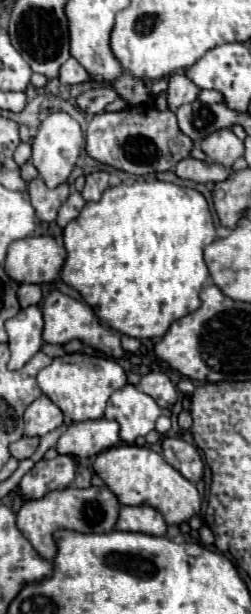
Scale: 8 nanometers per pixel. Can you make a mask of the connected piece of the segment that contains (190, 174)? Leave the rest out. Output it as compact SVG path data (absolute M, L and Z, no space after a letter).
M183 158L179 164L177 164L177 170L175 174L183 180L193 180L193 182L223 182L231 176L231 170L225 170L223 166L215 164L215 162L209 162L209 160L193 160L193 158Z

